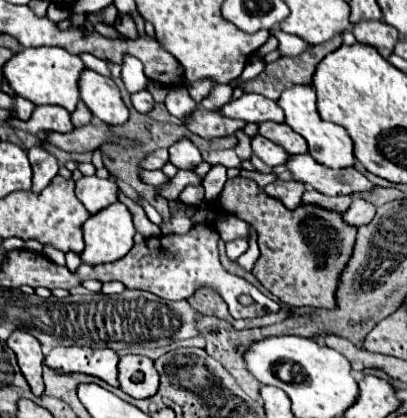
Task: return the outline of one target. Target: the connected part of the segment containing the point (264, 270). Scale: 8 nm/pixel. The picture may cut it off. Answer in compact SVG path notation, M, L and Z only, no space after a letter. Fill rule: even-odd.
M236 177L226 181L224 191L218 197L218 205L222 209L244 219L260 233L260 257L256 259L252 273L274 297L280 299L282 307L276 313L278 319L286 319L292 307L334 309L334 289L338 273L342 271L342 265L346 265L346 261L350 259L350 249L358 231L350 229L350 225L342 225L342 215L338 215L346 213L352 203L352 197L322 197L322 193L306 191L302 199L304 205L300 205L302 193L304 185L292 179L276 179L274 183L266 185L262 193L262 189L254 181ZM312 205L318 205L322 209Z

